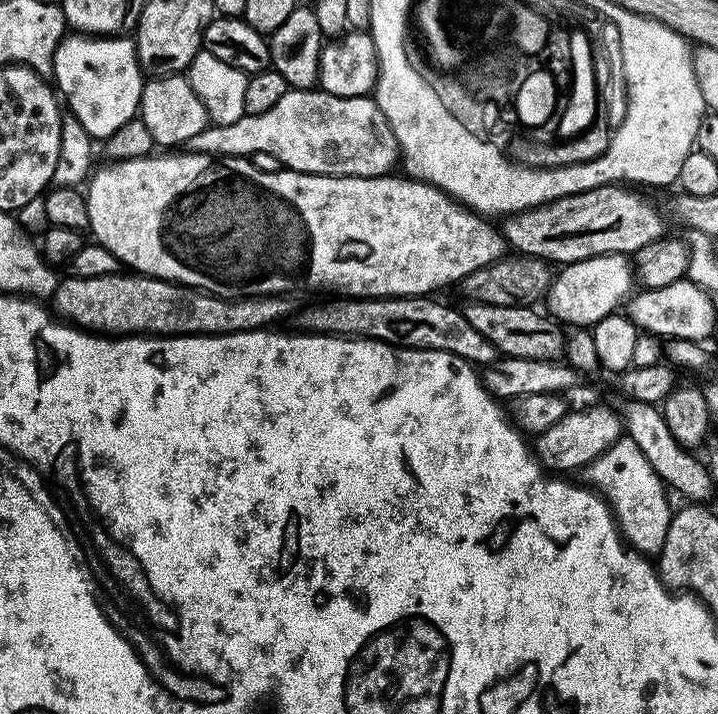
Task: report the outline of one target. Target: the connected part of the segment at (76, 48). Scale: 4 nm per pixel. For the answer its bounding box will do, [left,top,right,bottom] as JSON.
[52,34,146,142]

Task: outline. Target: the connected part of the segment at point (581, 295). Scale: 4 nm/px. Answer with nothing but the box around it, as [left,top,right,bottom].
[547,255,637,326]

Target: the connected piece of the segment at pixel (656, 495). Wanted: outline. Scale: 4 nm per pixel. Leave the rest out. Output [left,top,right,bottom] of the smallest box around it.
[586,438,674,558]

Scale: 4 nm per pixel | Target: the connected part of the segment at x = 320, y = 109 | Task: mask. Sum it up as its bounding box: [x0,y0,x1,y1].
[186,88,401,176]

